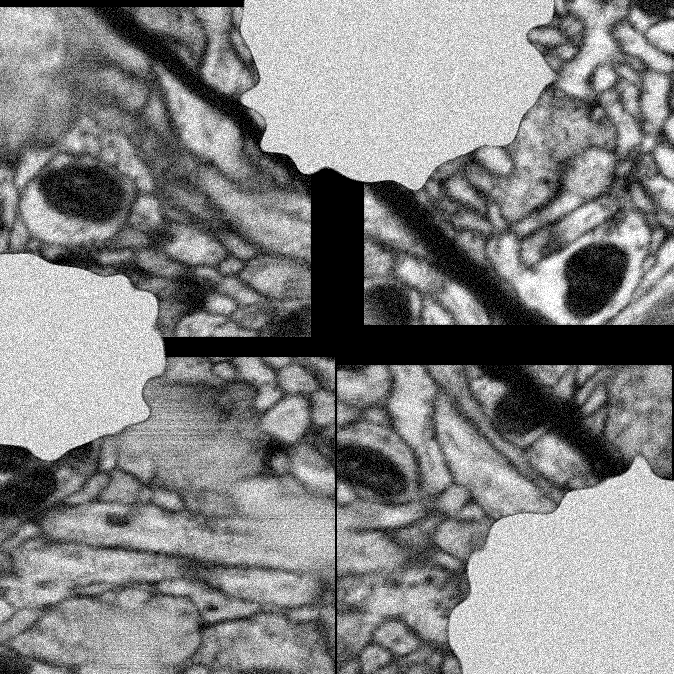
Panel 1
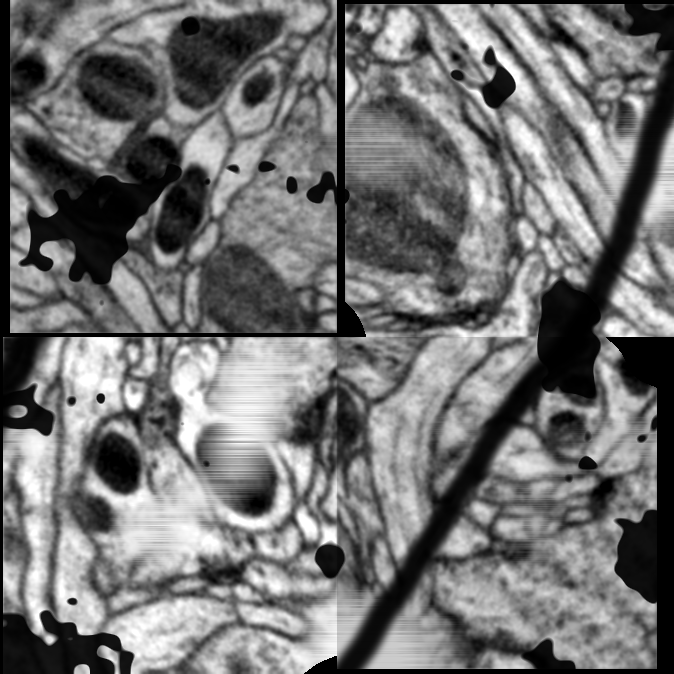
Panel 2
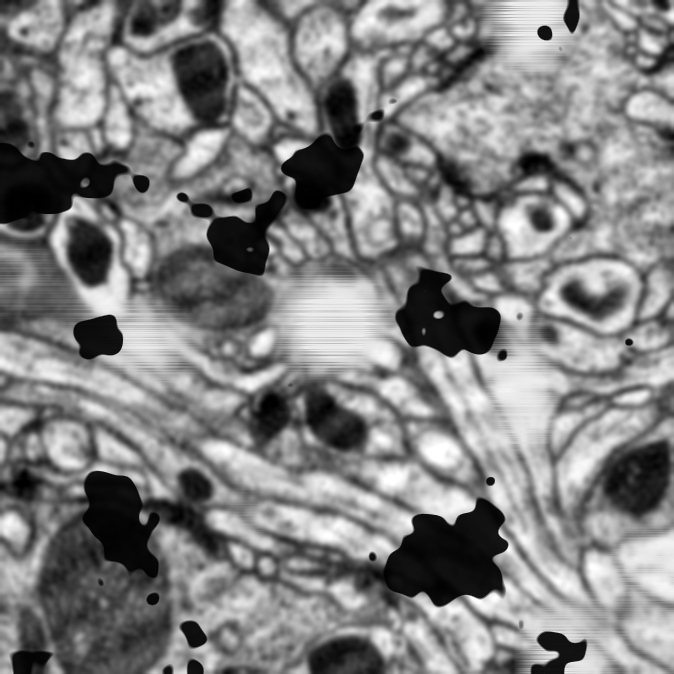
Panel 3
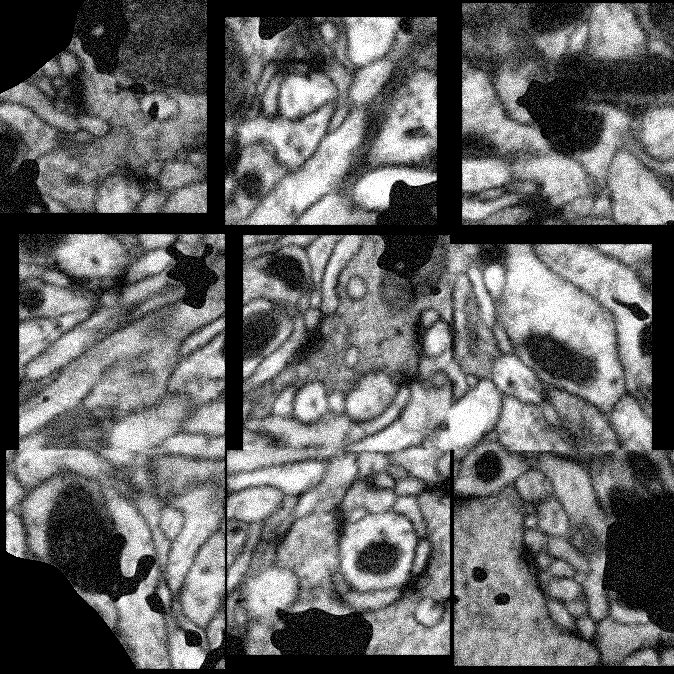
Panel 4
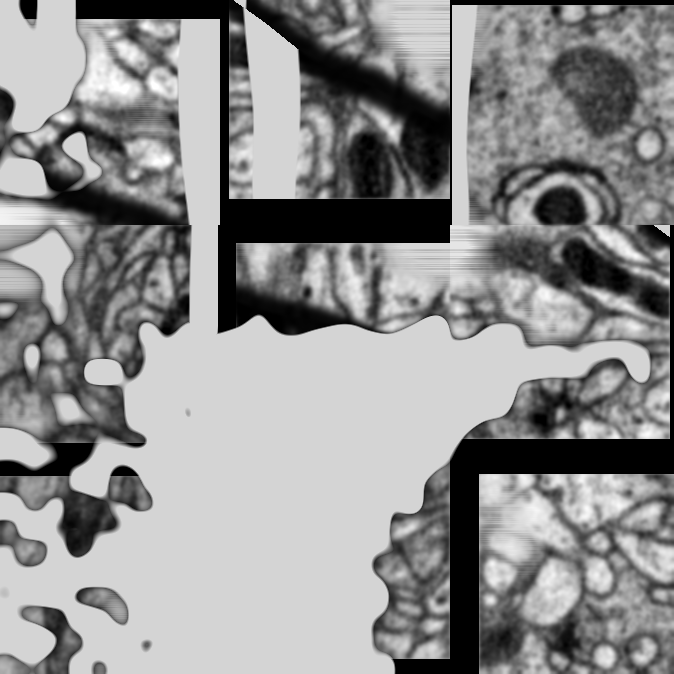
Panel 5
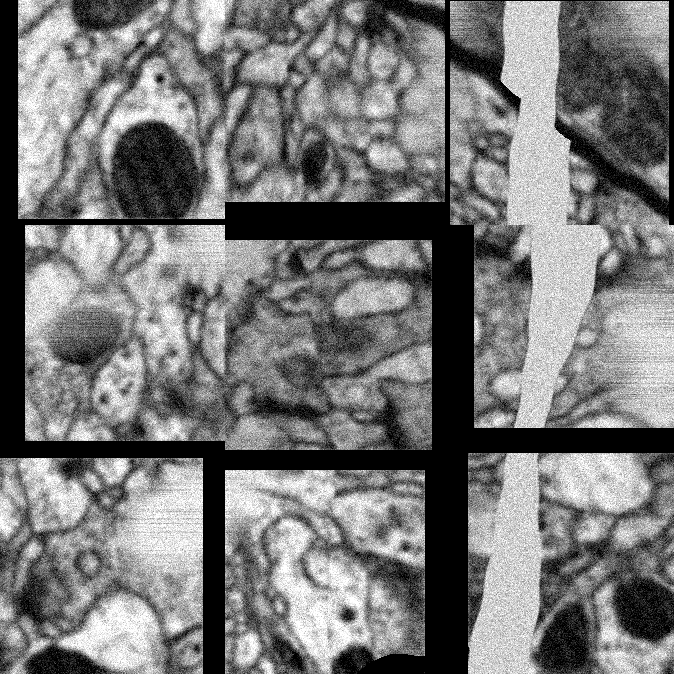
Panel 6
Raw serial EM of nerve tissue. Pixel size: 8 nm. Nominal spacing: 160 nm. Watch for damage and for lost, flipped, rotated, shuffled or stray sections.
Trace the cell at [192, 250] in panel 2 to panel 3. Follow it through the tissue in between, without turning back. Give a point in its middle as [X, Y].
[138, 250]

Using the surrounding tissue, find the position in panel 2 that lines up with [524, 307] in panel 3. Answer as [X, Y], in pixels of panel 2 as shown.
[162, 449]

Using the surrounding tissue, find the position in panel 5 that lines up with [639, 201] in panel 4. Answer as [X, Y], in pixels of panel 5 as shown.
[281, 287]

